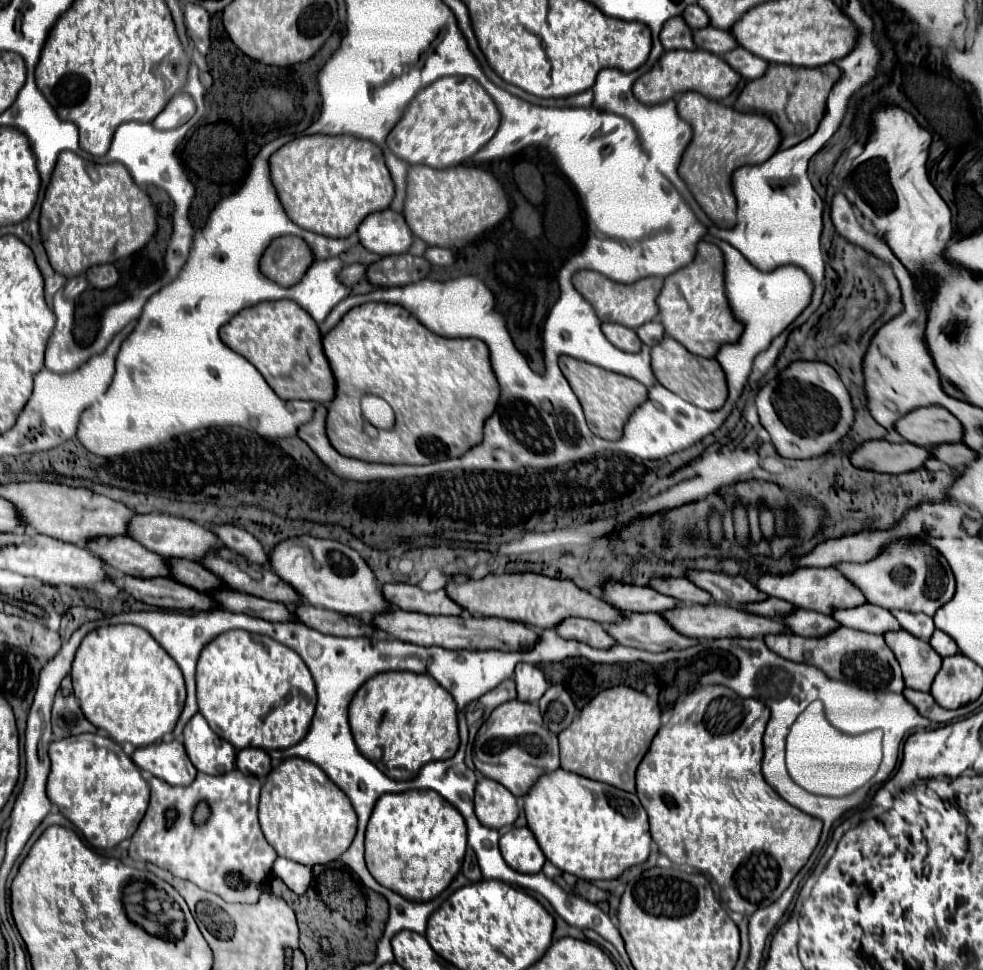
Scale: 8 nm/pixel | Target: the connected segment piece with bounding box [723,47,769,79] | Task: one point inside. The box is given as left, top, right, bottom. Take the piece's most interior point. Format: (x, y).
(750, 66)

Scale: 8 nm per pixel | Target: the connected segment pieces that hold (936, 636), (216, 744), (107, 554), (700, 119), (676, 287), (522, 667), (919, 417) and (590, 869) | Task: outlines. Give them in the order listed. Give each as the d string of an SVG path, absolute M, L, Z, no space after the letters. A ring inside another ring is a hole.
M935 631L933 633L933 637L931 637L931 647L941 655L941 657L951 657L951 655L955 655L959 649L957 649L957 645L955 645L955 641L947 635L947 633L943 633L943 631Z
M197 713L191 723L187 723L183 737L185 751L197 771L209 775L223 775L235 767L237 749L231 747L231 743L219 739L201 717L201 713Z
M131 537L97 539L89 543L89 549L99 555L113 575L129 577L171 577L169 559L145 549Z
M697 91L683 93L677 99L679 115L691 123L693 139L687 147L681 163L681 175L691 185L697 201L705 209L705 213L719 225L719 227L733 227L737 221L737 199L731 191L731 175L735 169L743 165L759 165L765 163L773 153L777 153L781 143L781 131L767 115L759 113L741 113L731 107L725 107ZM753 133L759 135L759 149Z
M701 241L699 243L699 251L697 251L697 257L695 257L695 263L679 269L675 275L669 275L665 277L665 285L663 285L663 291L657 299L657 305L659 305L659 321L663 323L665 331L669 337L677 339L679 343L683 343L691 353L699 355L699 357L715 357L721 349L721 345L725 343L737 343L741 333L743 333L743 325L735 319L731 307L729 307L729 301L727 301L727 295L725 295L725 283L723 283L723 251L715 245L715 243L709 243L709 241Z
M519 663L515 667L515 677L513 679L517 683L517 699L519 701L535 703L547 691L547 681L545 681L543 673L535 665Z
M921 407L899 419L897 433L921 447L937 447L943 443L959 443L963 439L961 421L945 407Z
M557 769L553 773L541 775L535 787L531 787L531 791L523 799L525 799L527 827L533 831L545 857L557 869L571 873L577 879L585 879L585 881L617 879L623 871L627 871L633 865L645 863L649 857L651 835L649 835L647 813L635 793L627 793L611 785L591 781L581 775Z

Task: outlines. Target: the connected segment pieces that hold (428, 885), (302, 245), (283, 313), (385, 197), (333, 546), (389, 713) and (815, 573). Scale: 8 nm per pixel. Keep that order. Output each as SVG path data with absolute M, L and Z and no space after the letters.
M421 789L381 795L367 825L367 869L383 887L411 901L431 901L461 869L467 849L463 817L439 793Z
M279 237L263 257L263 273L271 275L283 287L297 285L307 269L313 265L315 255L301 237Z
M267 301L237 313L221 331L223 343L253 363L281 399L305 399L331 403L335 399L335 377L323 351L319 325L295 301Z
M303 135L283 145L271 157L271 175L279 197L283 199L283 207L291 219L303 227L311 229L319 235L327 237L349 237L357 233L363 219L371 213L389 209L395 197L395 183L385 165L385 155L381 147L373 141L359 139L353 135Z
M309 535L287 539L273 549L271 567L281 579L287 579L297 591L303 591L303 599L313 607L371 619L391 609L391 603L383 597L381 585L361 555L339 541Z
M391 671L371 677L349 705L349 725L357 749L395 781L415 779L423 765L451 759L459 747L455 701L431 675Z
M801 567L791 575L763 575L759 579L757 587L763 589L763 593L767 593L769 597L779 597L789 603L795 603L795 607L799 607L799 609L813 609L813 611L819 611L825 615L831 615L837 609L851 609L851 607L859 607L859 605L867 603L861 589L857 585L853 585L835 567L831 567L831 569Z

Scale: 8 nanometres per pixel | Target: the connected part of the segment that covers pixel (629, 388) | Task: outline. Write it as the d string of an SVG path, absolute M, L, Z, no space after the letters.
M565 357L565 375L567 375L571 387L575 387L579 401L583 403L591 431L601 439L617 441L623 435L623 427L625 427L627 419L631 417L631 413L647 401L649 391L643 383L639 383L631 377L625 377L625 375L619 375L619 373L611 373L597 365L573 359L573 357Z

